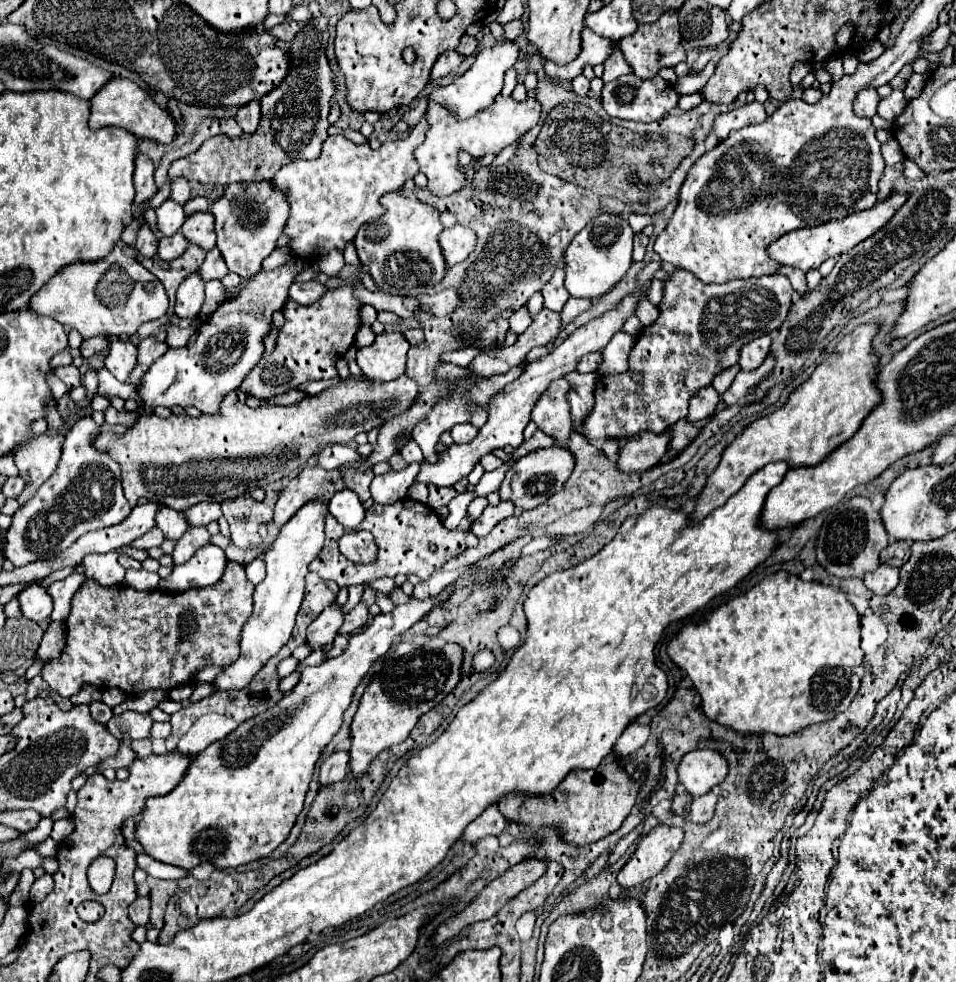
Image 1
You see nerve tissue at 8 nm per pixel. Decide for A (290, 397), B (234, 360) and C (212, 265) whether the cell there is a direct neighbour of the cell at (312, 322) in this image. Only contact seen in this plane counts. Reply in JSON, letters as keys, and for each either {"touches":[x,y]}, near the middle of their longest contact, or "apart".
{"A":{"touches":[281,394]},"B":{"touches":[251,370]},"C":"apart"}

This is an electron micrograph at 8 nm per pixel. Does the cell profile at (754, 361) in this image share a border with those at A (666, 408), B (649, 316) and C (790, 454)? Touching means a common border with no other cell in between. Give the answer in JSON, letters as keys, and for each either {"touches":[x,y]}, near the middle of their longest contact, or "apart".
{"A":{"touches":[748,343]},"B":"apart","C":"apart"}

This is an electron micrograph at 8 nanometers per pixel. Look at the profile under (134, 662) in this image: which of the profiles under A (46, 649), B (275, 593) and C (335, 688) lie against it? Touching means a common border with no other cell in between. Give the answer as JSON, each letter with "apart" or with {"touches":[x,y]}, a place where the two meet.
{"A":{"touches":[63,646]},"B":{"touches":[241,629]},"C":"apart"}

